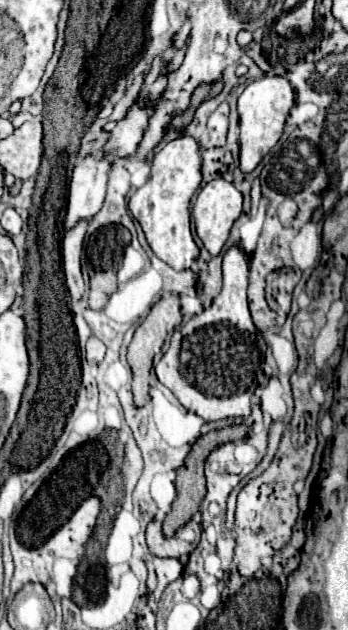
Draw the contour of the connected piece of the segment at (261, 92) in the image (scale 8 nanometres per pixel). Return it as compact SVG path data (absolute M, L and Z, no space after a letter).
M262 77L252 81L238 97L240 113L240 171L252 173L262 157L278 143L286 117L294 105L294 89L284 77Z

